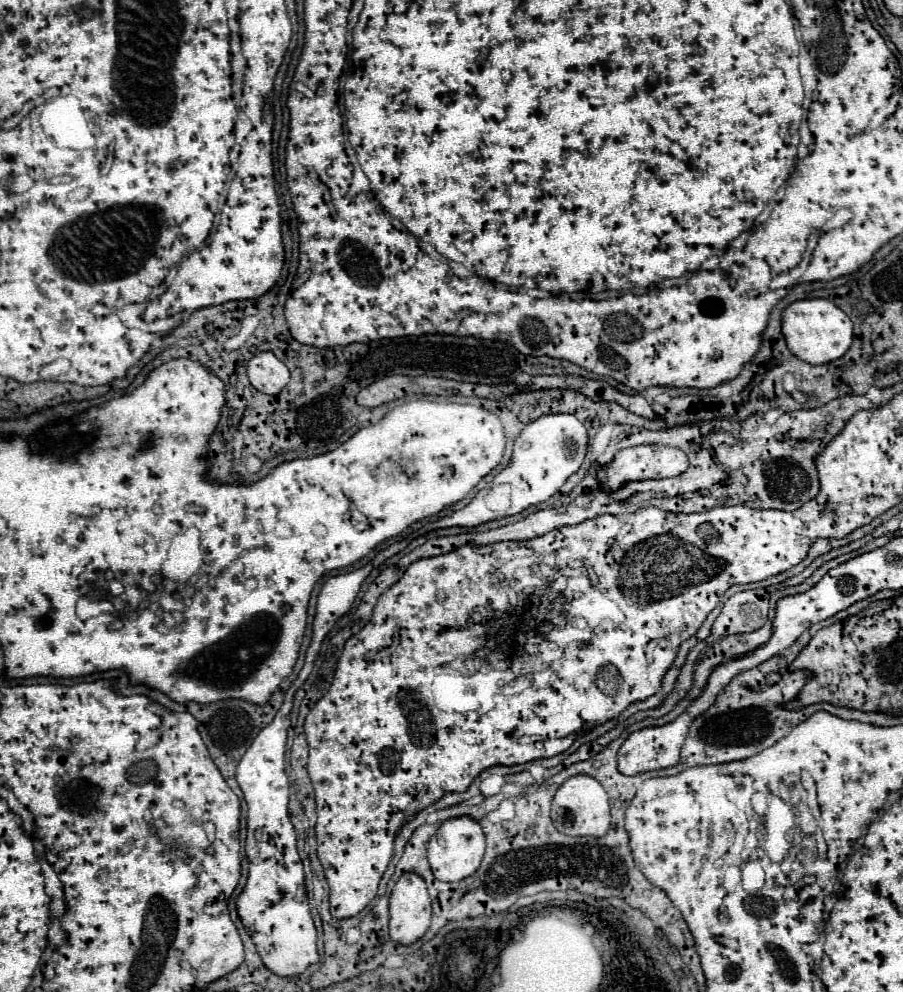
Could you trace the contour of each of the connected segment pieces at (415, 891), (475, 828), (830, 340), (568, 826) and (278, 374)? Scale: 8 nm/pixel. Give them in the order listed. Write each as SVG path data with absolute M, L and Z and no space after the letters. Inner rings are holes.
M404 874L390 894L390 938L402 946L420 940L430 926L430 896L416 874Z
M468 816L446 820L438 832L428 842L428 862L432 866L432 874L442 882L460 882L474 874L484 856L484 832L478 822Z
M798 300L782 314L782 332L794 356L808 364L828 364L842 358L852 344L852 320L830 300Z
M584 774L572 776L570 780L566 780L558 788L558 792L552 800L552 820L554 820L554 826L566 836L594 836L594 838L600 838L610 828L608 794L600 786L600 782L594 780L592 776L584 776Z
M260 352L248 362L248 378L256 390L278 394L286 388L290 372L272 352Z

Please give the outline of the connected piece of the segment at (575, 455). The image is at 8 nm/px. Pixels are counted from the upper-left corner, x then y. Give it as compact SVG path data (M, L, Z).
M548 414L530 422L514 442L510 464L500 474L496 474L496 478L490 482L490 488L475 493L472 502L466 504L462 510L456 510L436 520L432 524L432 530L448 526L466 526L466 528L480 526L496 518L520 514L530 506L550 500L560 490L560 486L574 472L578 472L578 468L584 462L586 448L588 448L586 428L572 414Z

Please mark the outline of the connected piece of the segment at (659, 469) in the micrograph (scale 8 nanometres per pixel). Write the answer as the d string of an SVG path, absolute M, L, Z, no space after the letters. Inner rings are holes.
M632 446L616 453L610 466L598 472L598 480L604 490L616 490L626 482L646 480L646 478L671 478L685 472L689 466L686 454L677 447L671 446Z

